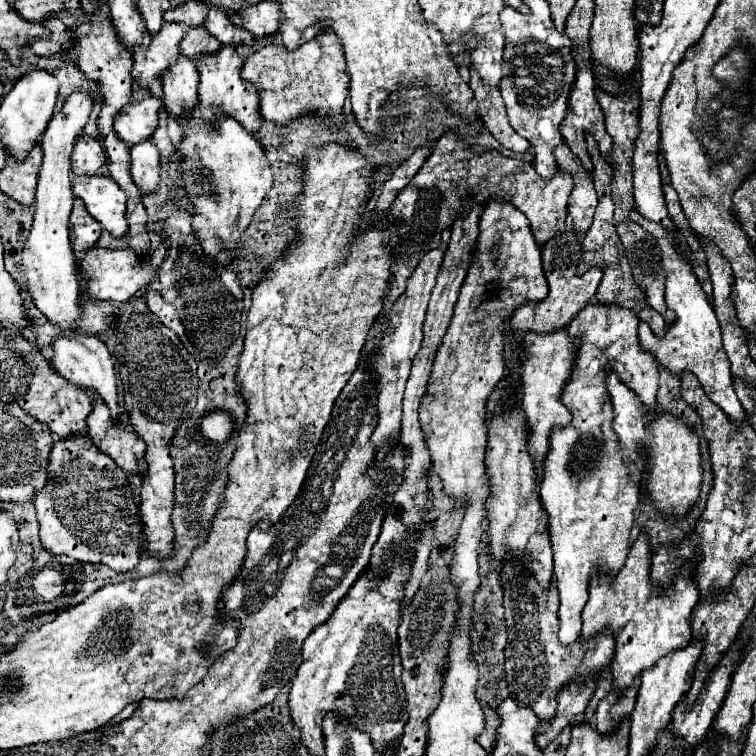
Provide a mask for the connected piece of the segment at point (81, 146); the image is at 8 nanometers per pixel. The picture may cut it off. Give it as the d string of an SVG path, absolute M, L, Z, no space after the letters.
M80 136L72 152L72 172L78 176L94 176L106 162L104 148L90 136Z

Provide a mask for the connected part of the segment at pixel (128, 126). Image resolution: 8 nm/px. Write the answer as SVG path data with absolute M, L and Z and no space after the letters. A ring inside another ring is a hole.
M144 98L138 104L128 104L114 122L116 134L130 146L138 142L146 142L152 138L158 128L158 112L162 108L160 98Z

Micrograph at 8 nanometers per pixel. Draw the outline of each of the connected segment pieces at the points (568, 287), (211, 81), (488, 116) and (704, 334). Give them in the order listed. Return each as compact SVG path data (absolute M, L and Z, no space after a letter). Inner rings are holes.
M566 230L564 234L544 244L542 264L544 264L548 286L550 286L550 294L542 302L526 302L510 318L510 330L518 334L518 346L522 346L522 334L526 334L526 330L546 332L546 330L558 330L558 326L568 326L574 320L574 314L578 314L578 310L582 310L582 306L586 306L594 298L602 278L602 270L590 268L584 276L576 276L576 266L580 262L580 252L582 252L580 248L582 246L574 230Z
M222 46L216 54L202 56L198 62L200 72L200 84L198 84L198 98L200 98L200 116L204 120L214 122L220 116L230 116L236 122L240 122L248 132L258 132L258 126L262 122L262 114L258 110L258 92L250 82L244 82L240 78L242 70L242 58L238 56L234 46Z
M476 72L470 74L470 88L474 92L474 98L478 100L478 112L486 126L486 130L508 150L514 154L524 154L530 148L530 142L526 138L518 136L514 128L510 126L504 110L504 102L500 96L500 90L494 86L486 86L480 82L480 76Z
M636 210L630 212L630 218L658 240L658 248L662 252L662 266L664 266L666 278L668 278L666 280L666 304L670 310L676 312L674 324L668 328L668 332L662 338L656 336L646 322L640 322L638 338L640 338L642 350L654 354L656 362L664 370L668 370L672 376L680 378L686 372L694 374L698 378L700 386L704 388L706 396L716 406L720 406L728 414L728 418L732 418L732 422L738 426L746 418L746 412L740 406L740 400L736 398L736 392L732 386L732 376L730 376L730 360L726 358L726 352L722 350L722 334L720 334L718 318L716 318L714 308L710 306L700 282L694 276L690 252L680 248L684 244L682 244L682 238L678 232L672 234L664 226L640 216Z

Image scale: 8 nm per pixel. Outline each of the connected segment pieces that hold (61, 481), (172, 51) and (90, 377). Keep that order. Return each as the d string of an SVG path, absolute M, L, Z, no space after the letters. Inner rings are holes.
M74 436L54 444L48 470L48 484L34 498L42 546L54 556L106 564L114 572L134 570L144 552L144 534L128 478L116 462L102 454L88 436Z
M164 24L162 30L156 36L152 36L148 48L136 46L132 50L132 76L142 88L148 88L154 78L160 78L178 60L178 42L182 40L182 34L186 34L184 24Z
M72 334L70 338L60 338L56 340L54 344L54 358L52 358L52 366L54 370L64 370L64 376L70 376L72 378L66 378L70 384L74 386L80 386L82 390L88 390L88 392L94 392L108 408L110 408L110 416L114 422L120 420L120 406L118 406L118 390L116 390L116 376L114 376L114 364L112 364L112 358L110 358L110 352L106 348L106 344L96 338L96 336L78 336L78 334Z

